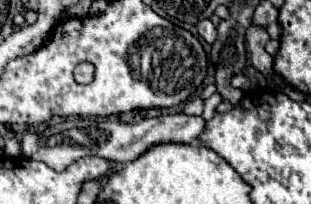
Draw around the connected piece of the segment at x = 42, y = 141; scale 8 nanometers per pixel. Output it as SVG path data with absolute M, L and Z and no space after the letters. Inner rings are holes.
M183 113L163 115L155 119L143 119L139 123L119 123L119 121L97 121L97 119L63 119L51 123L41 131L29 131L21 139L23 157L43 161L55 171L63 171L67 165L85 155L105 157L117 163L129 163L139 159L151 147L161 143L187 143L195 145L205 121L201 117L189 117Z

